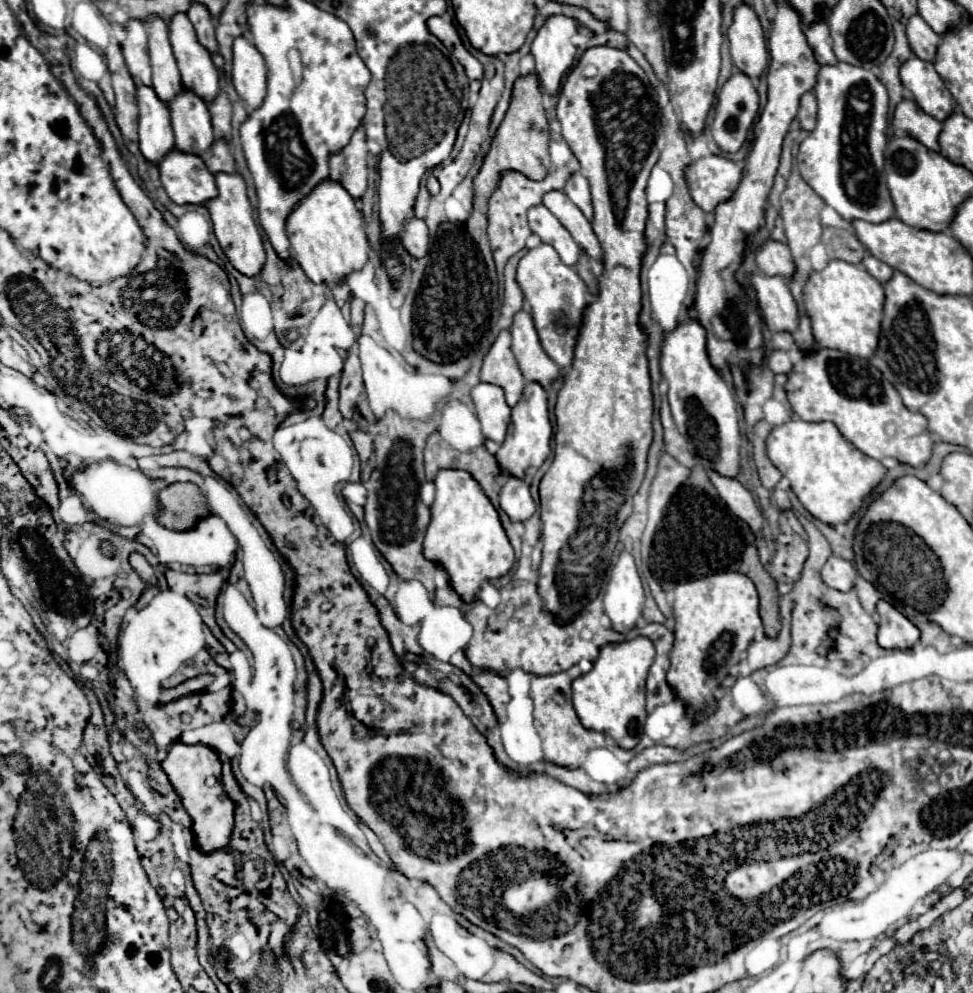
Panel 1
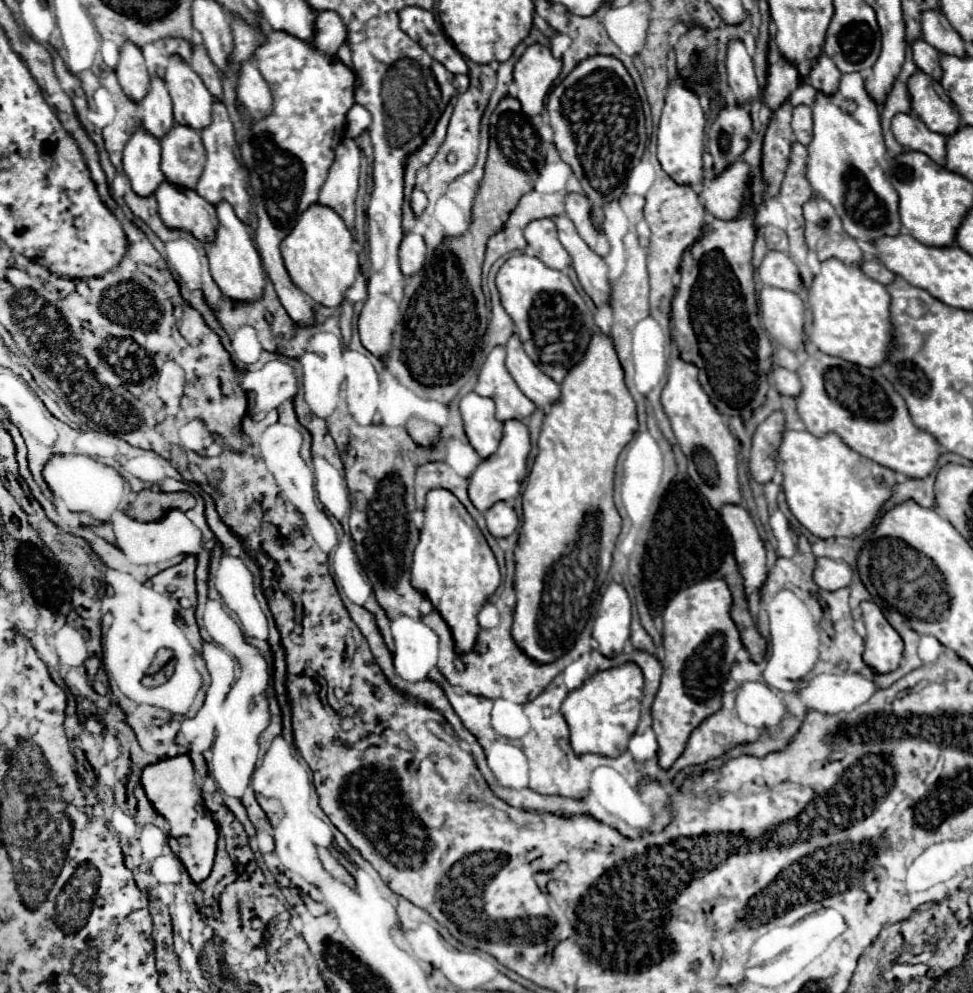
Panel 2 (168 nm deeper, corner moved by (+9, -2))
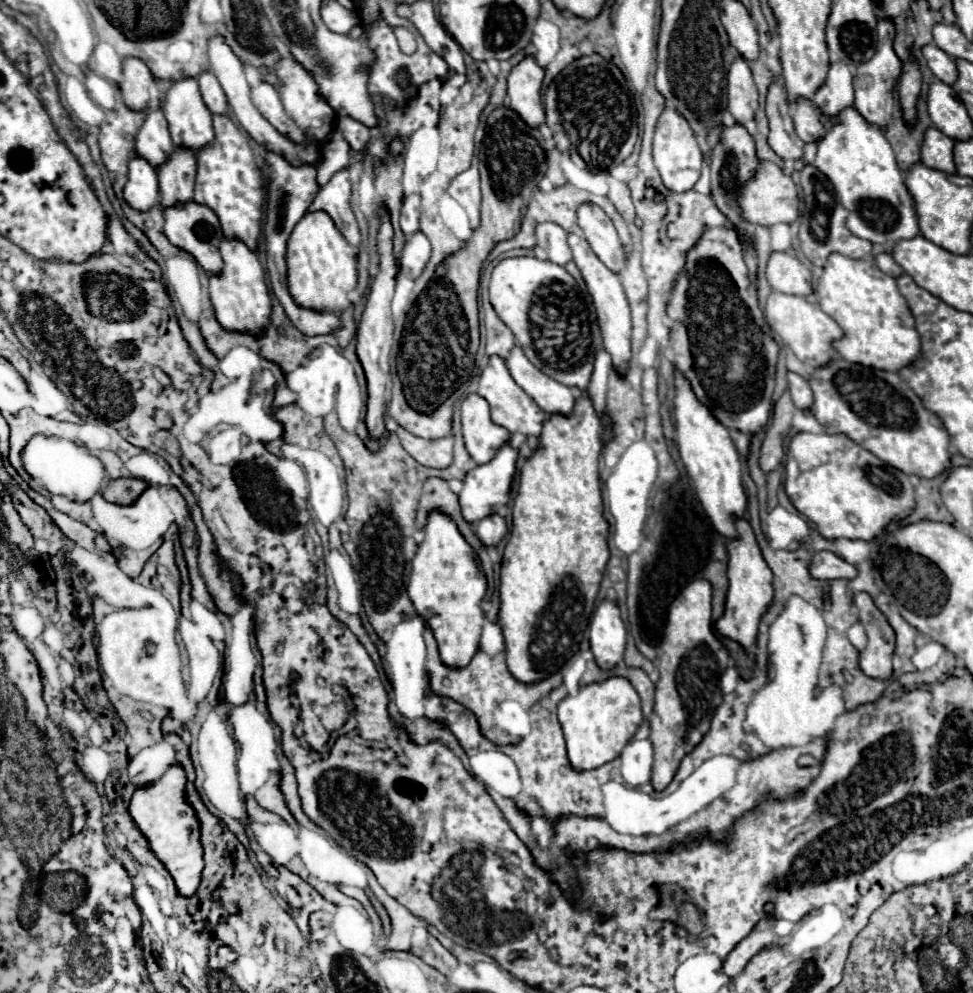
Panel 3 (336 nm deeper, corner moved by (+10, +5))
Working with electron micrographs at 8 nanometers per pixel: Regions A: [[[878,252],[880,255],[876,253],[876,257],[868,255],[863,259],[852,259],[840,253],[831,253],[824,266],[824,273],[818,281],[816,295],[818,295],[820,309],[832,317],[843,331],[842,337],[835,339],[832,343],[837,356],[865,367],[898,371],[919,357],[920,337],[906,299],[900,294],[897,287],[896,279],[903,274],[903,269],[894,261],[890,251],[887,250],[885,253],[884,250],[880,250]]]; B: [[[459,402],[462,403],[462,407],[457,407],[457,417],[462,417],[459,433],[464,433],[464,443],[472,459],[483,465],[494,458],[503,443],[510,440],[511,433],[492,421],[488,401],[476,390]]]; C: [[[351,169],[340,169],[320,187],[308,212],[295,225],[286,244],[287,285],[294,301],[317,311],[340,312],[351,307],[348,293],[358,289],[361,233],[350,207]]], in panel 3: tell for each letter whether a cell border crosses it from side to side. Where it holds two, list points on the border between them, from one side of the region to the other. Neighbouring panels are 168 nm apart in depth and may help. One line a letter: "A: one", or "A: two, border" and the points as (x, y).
A: two, border (874, 257), (874, 263), (895, 279)
B: one
C: two, border (308, 212), (319, 209), (324, 210), (332, 219), (339, 232), (351, 244), (359, 248)

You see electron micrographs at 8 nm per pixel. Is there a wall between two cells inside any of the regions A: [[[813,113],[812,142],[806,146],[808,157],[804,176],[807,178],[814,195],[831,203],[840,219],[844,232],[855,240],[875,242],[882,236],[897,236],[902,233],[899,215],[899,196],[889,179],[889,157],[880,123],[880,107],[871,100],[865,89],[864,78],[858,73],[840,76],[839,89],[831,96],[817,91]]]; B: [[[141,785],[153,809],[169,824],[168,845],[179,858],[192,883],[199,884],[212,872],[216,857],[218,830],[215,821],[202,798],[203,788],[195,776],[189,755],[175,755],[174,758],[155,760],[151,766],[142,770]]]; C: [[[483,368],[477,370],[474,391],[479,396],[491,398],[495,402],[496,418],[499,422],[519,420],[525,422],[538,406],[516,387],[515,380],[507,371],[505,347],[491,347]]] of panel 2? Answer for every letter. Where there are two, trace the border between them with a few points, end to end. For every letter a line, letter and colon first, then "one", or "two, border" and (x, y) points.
A: one
B: one
C: one

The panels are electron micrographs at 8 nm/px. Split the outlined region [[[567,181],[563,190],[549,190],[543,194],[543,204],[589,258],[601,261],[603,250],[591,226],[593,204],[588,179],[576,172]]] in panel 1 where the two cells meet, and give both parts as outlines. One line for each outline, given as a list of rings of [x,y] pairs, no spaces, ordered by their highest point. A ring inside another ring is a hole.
[[[576,172],[570,176],[564,186],[563,192],[574,202],[580,210],[582,210],[584,217],[593,220],[593,204],[591,199],[591,188],[582,173]]]
[[[549,190],[543,194],[543,204],[560,220],[564,229],[572,234],[572,238],[589,258],[601,261],[603,250],[594,234],[591,221],[584,217],[582,210],[571,202],[563,190]]]

